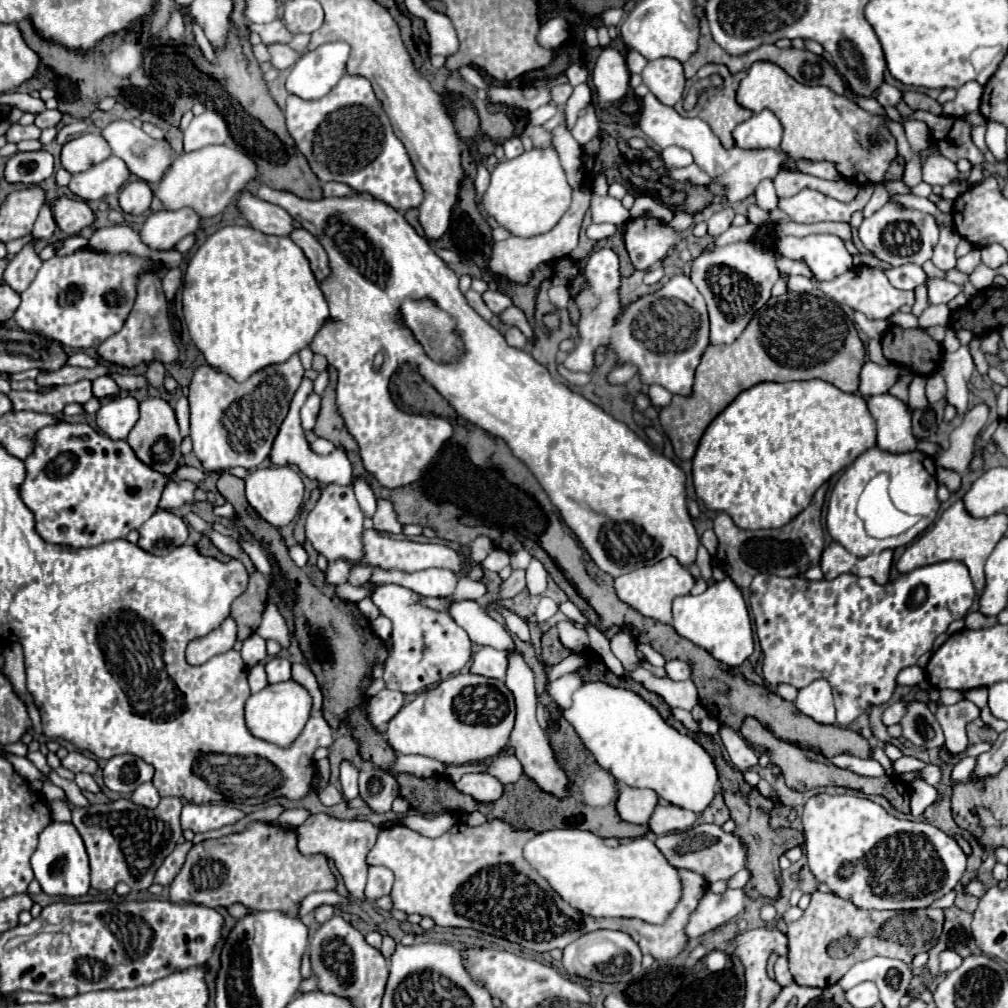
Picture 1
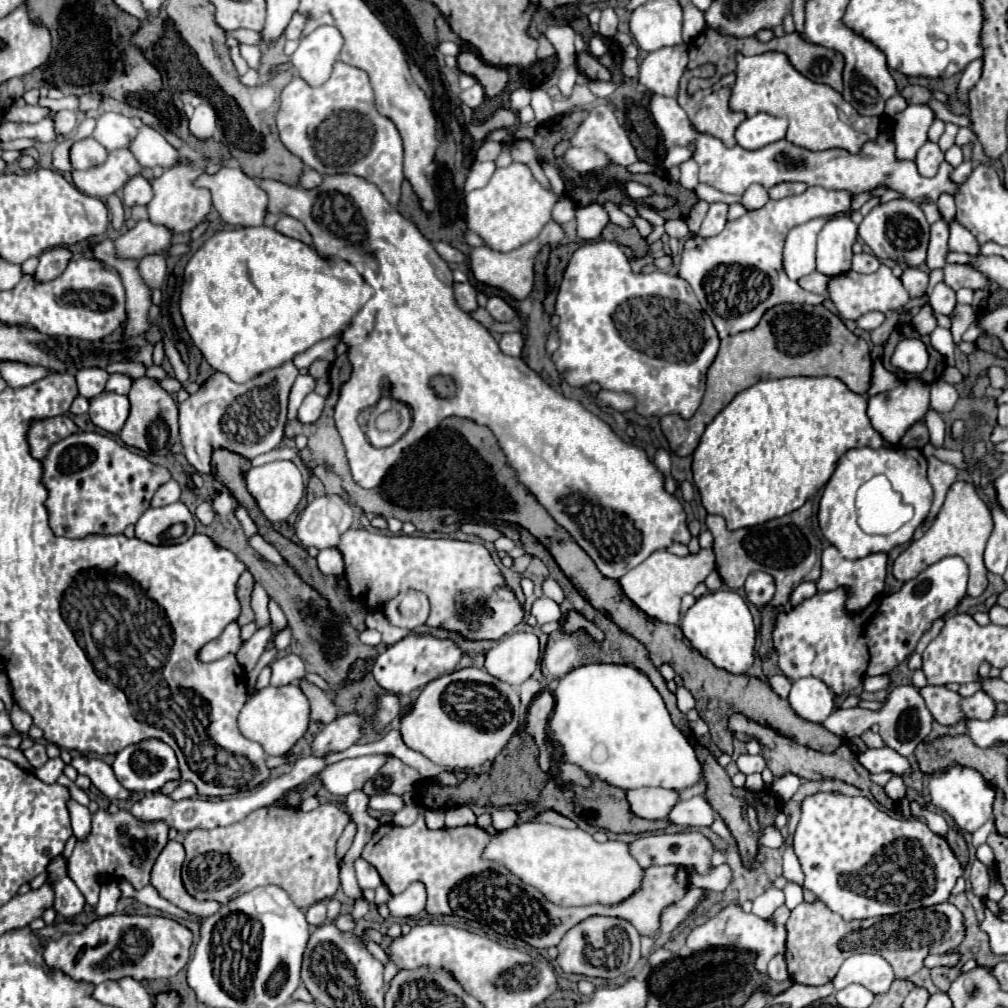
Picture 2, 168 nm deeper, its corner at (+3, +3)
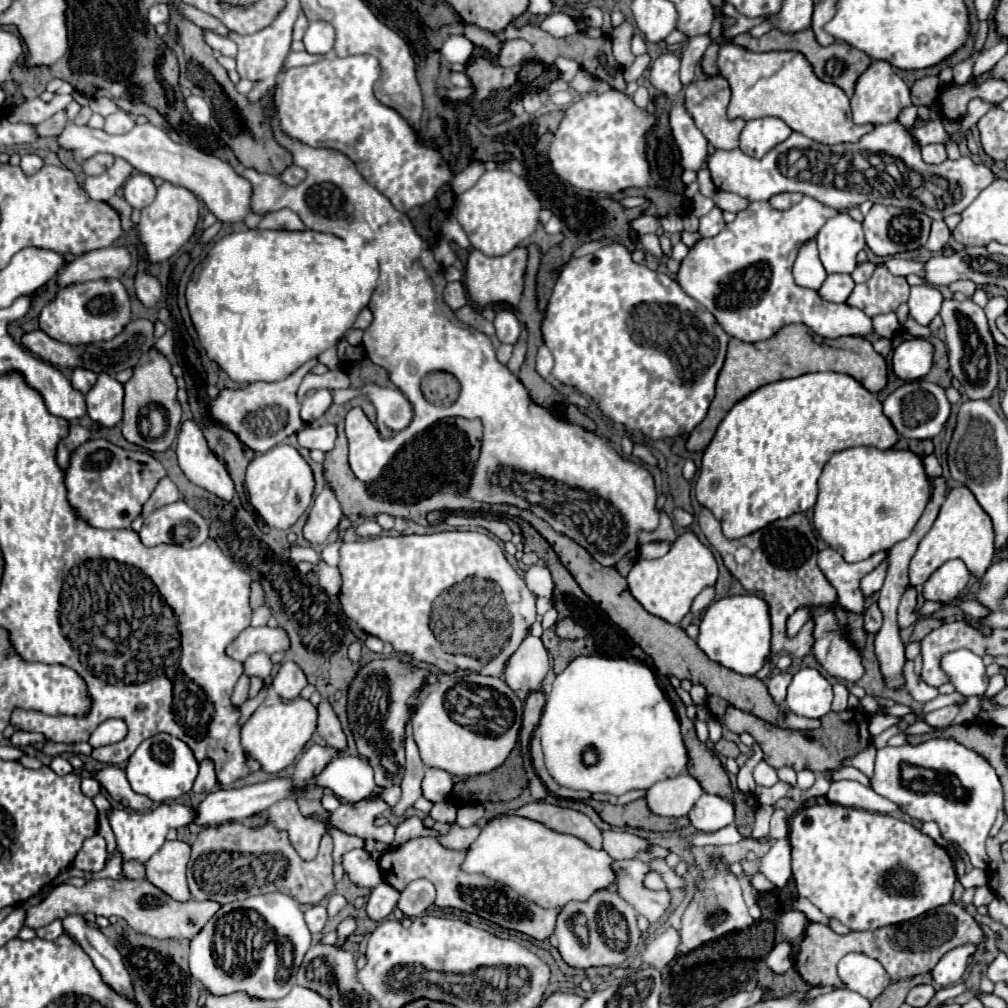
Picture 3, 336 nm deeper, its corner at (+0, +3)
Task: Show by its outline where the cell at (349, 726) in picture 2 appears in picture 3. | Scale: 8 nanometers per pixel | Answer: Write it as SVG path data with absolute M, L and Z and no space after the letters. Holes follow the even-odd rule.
M311 745L297 761L295 773L291 775L293 781L299 781L299 787L303 787L303 781L311 781L311 777L315 777L315 773L321 773L325 765L337 755L339 749L331 745Z

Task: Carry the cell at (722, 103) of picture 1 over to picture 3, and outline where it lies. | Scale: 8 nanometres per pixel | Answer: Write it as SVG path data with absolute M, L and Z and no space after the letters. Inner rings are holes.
M723 77L693 81L685 89L685 107L691 113L691 117L695 119L695 125L701 129L701 133L707 137L707 141L715 149L737 149L739 147L739 133L745 127L743 119L729 119L727 117L729 97L731 97L731 89Z

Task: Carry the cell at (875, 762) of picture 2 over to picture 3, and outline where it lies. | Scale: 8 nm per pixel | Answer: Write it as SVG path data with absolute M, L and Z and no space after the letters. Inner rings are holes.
M929 739L919 745L903 747L883 747L877 749L875 773L871 777L871 787L879 795L897 803L905 813L921 821L937 821L943 837L957 843L971 859L971 865L977 869L987 869L989 855L985 851L985 839L995 823L997 811L1003 807L1003 791L995 769L975 751L959 745L953 739Z

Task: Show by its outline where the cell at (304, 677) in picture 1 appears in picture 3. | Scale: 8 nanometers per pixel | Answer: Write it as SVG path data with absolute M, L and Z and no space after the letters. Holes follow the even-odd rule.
M323 699L319 705L317 705L317 731L319 735L331 745L331 747L337 747L339 751L343 751L347 747L347 741L345 741L345 733L341 729L341 723L339 723L339 717L333 709L333 705Z

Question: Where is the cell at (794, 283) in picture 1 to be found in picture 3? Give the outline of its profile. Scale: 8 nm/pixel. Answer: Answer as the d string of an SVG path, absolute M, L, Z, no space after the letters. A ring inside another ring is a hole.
M833 273L833 275L827 275L827 279L823 281L823 285L819 287L817 293L825 301L845 303L845 299L849 297L853 287L855 287L855 283L853 283L851 275L847 275L847 273Z

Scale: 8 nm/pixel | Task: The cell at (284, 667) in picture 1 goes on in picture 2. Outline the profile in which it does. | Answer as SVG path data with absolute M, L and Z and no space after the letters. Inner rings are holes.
M282 655L272 663L272 687L282 687L290 683L298 683L304 679L304 663L296 655Z

